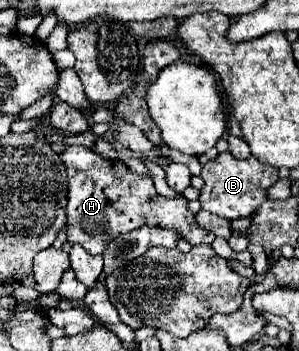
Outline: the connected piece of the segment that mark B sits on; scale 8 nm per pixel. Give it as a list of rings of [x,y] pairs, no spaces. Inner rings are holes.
[[[224,151],[216,159],[204,165],[200,177],[206,181],[206,185],[202,187],[202,195],[200,195],[202,209],[232,221],[232,219],[252,215],[264,203],[266,189],[278,181],[278,169],[272,165],[262,165],[254,157],[236,159],[230,151]]]

